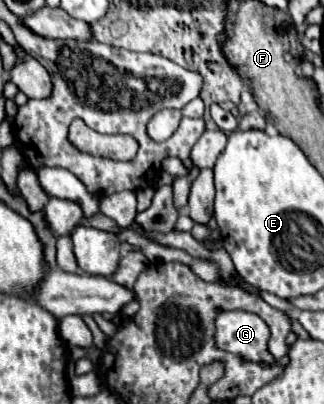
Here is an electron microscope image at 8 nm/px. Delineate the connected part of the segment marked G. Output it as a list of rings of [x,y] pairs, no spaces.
[[[219,310],[215,316],[215,348],[239,356],[243,362],[277,364],[269,352],[269,326],[245,310]]]

